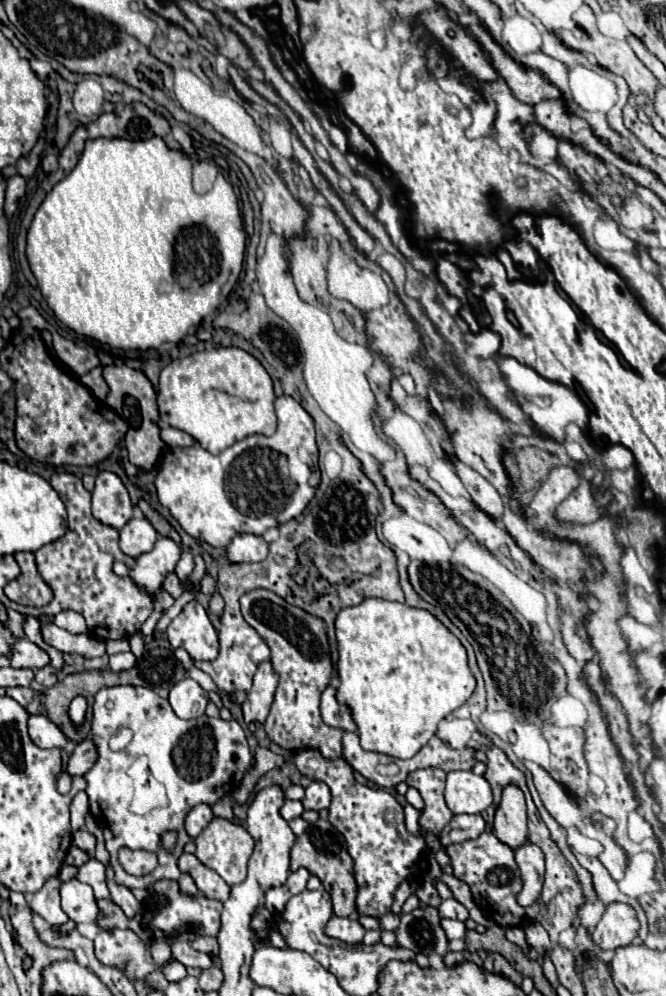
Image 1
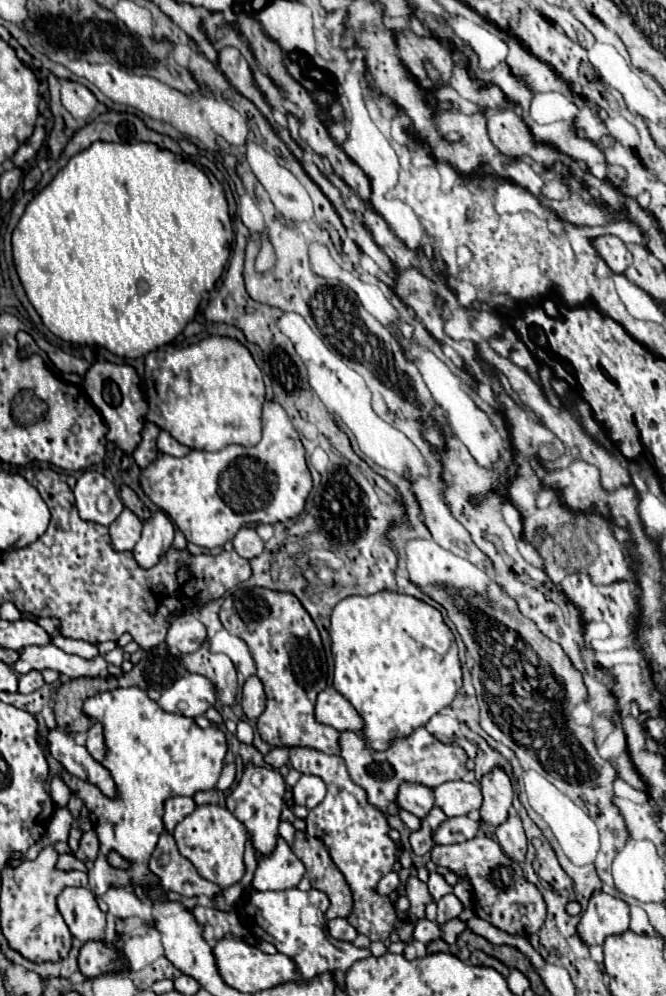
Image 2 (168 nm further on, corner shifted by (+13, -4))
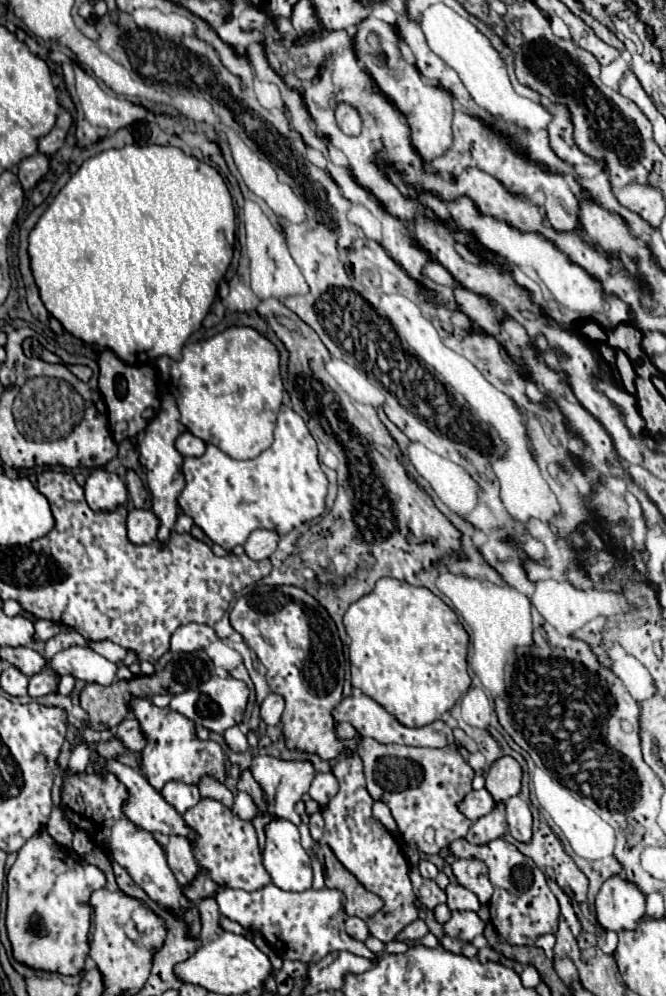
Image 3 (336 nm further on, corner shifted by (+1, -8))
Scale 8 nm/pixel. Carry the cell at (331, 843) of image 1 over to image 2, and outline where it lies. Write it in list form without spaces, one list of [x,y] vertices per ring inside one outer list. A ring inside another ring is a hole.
[[[297,831],[291,848],[303,862],[311,886],[325,892],[331,900],[325,918],[347,918],[351,912],[351,888],[331,860],[327,846],[319,838],[311,838],[305,832]]]

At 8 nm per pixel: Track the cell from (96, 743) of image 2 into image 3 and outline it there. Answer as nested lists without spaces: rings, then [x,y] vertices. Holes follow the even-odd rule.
[[[129,716],[117,726],[117,738],[121,738],[129,750],[143,750],[147,746],[147,738],[141,732],[139,720],[135,720],[133,716]]]

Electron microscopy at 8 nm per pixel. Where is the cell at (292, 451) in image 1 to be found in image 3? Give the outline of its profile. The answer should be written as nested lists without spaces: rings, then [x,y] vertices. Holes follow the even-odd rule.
[[[281,406],[274,442],[257,458],[235,460],[207,444],[203,456],[185,458],[183,474],[187,486],[179,496],[179,506],[223,550],[245,544],[257,528],[275,530],[283,536],[325,512],[327,476],[317,460],[317,444],[303,418],[289,406]]]

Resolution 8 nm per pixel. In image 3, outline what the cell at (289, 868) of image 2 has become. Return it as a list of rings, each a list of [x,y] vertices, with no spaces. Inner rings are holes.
[[[271,816],[269,824],[265,826],[265,836],[267,836],[267,840],[265,840],[265,850],[263,850],[263,864],[265,864],[265,870],[269,872],[273,884],[283,890],[293,890],[293,892],[311,888],[311,882],[313,882],[311,858],[299,842],[297,826],[285,818]]]

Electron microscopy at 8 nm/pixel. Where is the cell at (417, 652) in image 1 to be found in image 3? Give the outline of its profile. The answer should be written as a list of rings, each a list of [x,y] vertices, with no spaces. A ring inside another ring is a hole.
[[[379,578],[373,592],[349,606],[343,622],[351,638],[349,662],[353,688],[359,688],[363,694],[383,704],[401,724],[411,728],[431,724],[439,720],[443,712],[451,710],[455,702],[467,692],[471,684],[467,672],[469,636],[457,614],[431,590],[411,586],[397,578]]]

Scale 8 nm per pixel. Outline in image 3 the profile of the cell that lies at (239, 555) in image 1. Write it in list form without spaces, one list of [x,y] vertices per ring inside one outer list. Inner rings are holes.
[[[255,530],[247,538],[243,548],[245,548],[245,554],[249,558],[263,560],[263,558],[269,558],[275,552],[277,542],[279,542],[279,534],[277,532],[273,532],[273,530]]]

